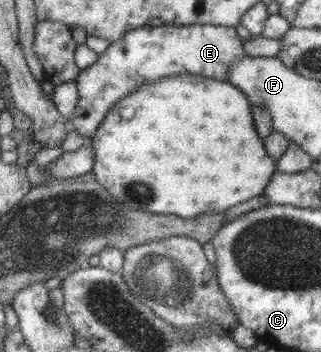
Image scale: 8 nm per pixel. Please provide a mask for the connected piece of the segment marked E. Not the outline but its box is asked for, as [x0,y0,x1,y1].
[67,22,246,138]

